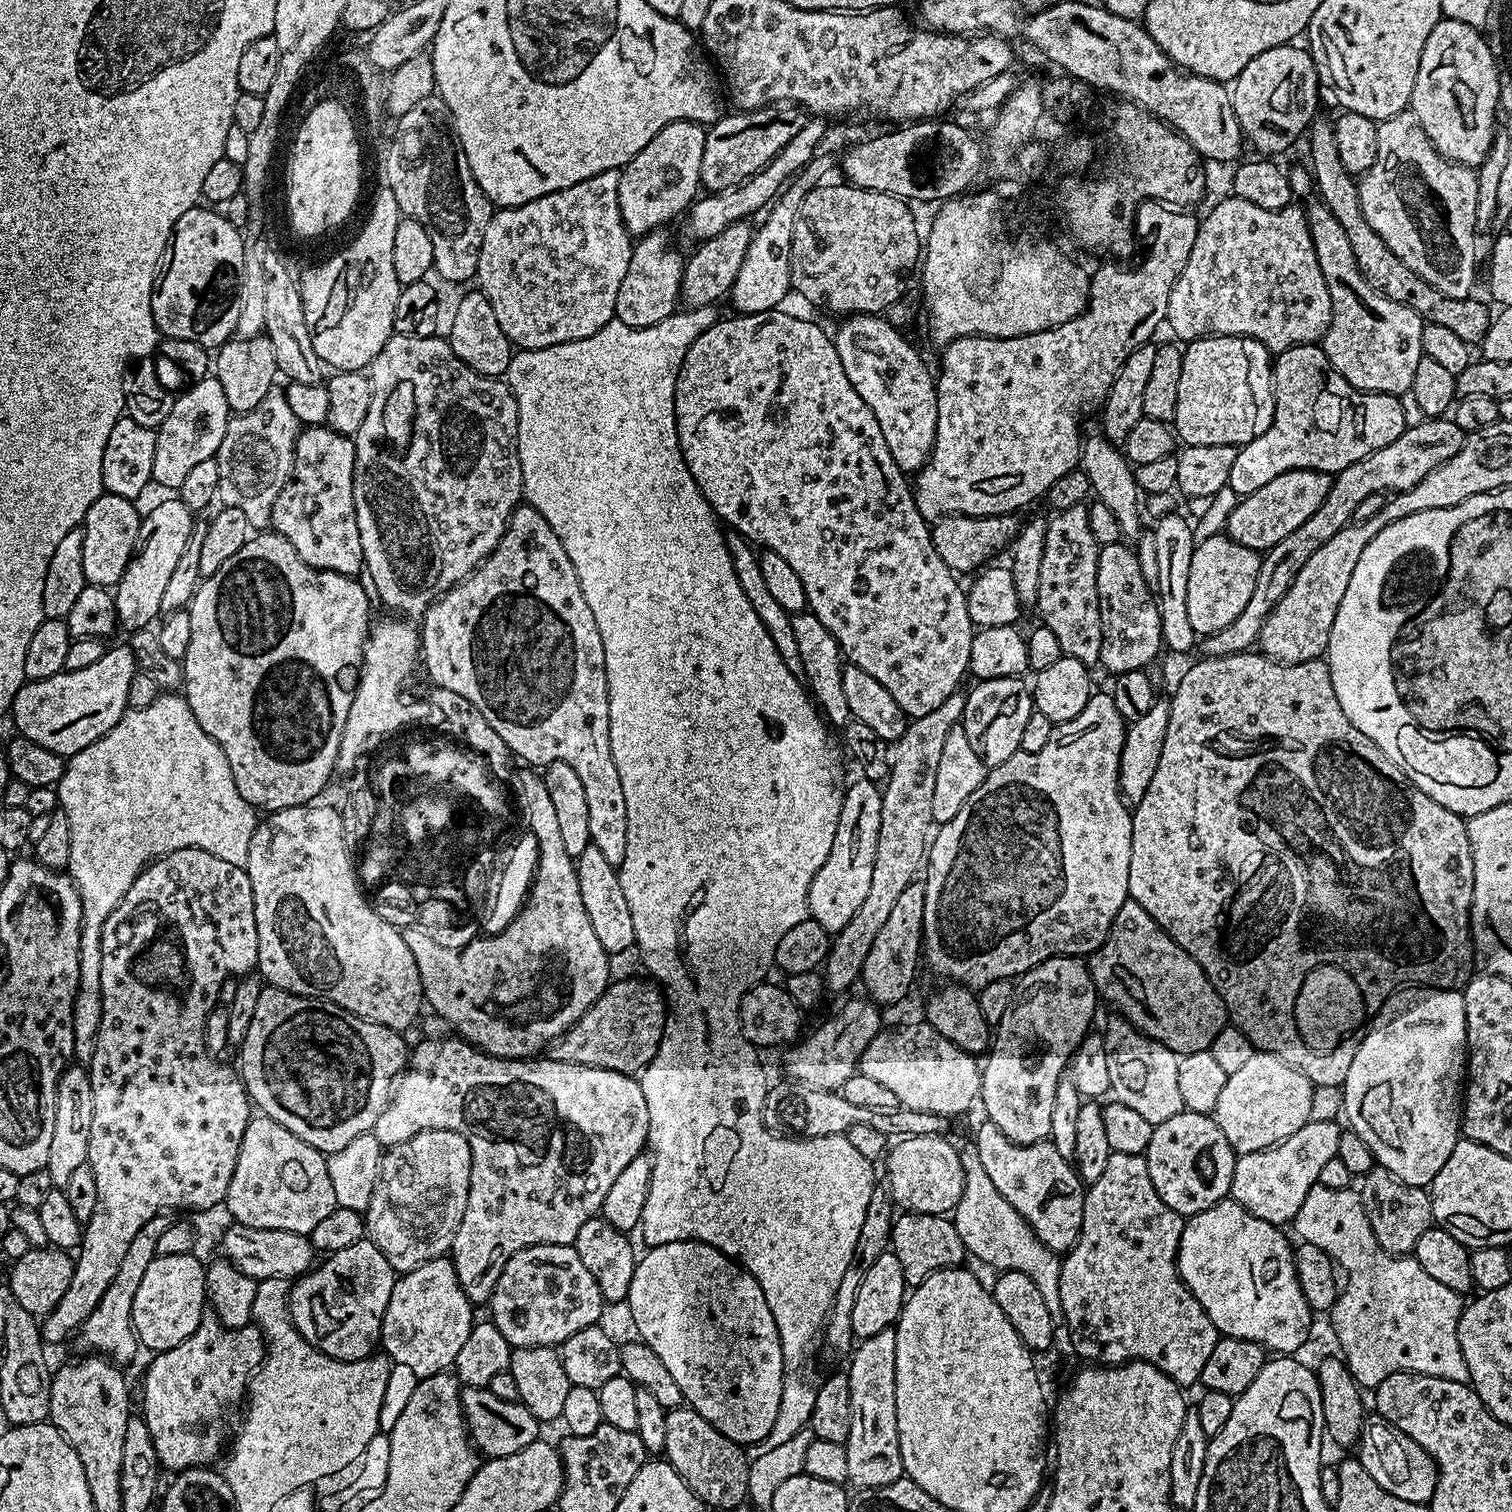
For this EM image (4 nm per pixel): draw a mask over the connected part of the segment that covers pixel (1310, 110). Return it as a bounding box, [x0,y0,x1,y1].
[1231,43,1322,154]

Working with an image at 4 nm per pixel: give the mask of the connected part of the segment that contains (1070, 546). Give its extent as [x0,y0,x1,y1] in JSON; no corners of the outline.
[1035,504,1102,666]

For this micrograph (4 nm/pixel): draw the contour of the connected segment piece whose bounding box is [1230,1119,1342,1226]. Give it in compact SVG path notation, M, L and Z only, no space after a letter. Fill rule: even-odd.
M1309 1120L1298 1134L1290 1134L1280 1144L1266 1150L1251 1152L1245 1156L1237 1155L1232 1179L1231 1199L1238 1201L1254 1218L1270 1222L1277 1226L1291 1225L1306 1194L1315 1184L1319 1184L1318 1173L1324 1169L1326 1162L1336 1159L1338 1138L1342 1131L1336 1120Z

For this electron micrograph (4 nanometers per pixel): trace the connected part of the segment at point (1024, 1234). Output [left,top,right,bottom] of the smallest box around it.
[952,1140,1065,1329]

